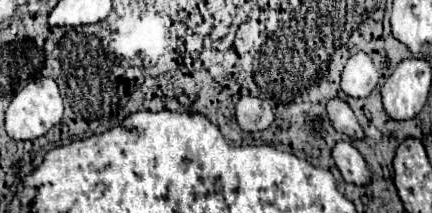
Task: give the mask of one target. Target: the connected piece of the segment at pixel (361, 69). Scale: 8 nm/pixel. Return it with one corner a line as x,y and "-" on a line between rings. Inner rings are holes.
357,52
351,56
343,68
343,78
341,78
341,90
351,96
351,98
365,98
373,92
377,86
377,70
371,62
371,58
363,52

